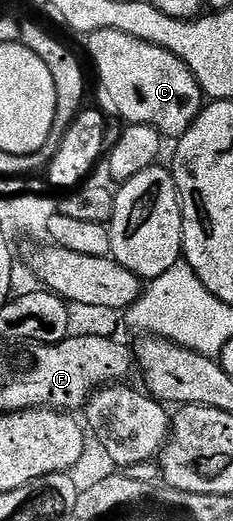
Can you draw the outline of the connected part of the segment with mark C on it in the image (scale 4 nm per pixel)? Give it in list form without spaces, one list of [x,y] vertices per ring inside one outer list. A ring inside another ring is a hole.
[[[101,31],[89,36],[90,55],[98,70],[98,79],[110,103],[126,118],[127,124],[154,127],[163,136],[180,137],[196,121],[204,106],[202,86],[194,74],[171,51],[148,45],[128,33]]]

